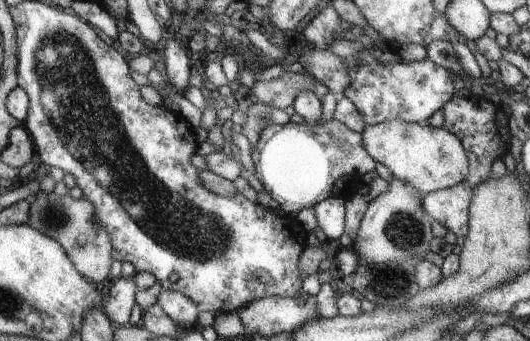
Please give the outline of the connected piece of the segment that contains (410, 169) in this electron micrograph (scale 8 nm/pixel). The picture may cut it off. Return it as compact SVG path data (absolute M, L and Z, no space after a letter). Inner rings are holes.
M423 120L418 123L387 121L366 125L361 132L363 148L379 164L384 164L393 177L424 195L463 183L471 174L470 156L460 137L445 128L435 128Z

